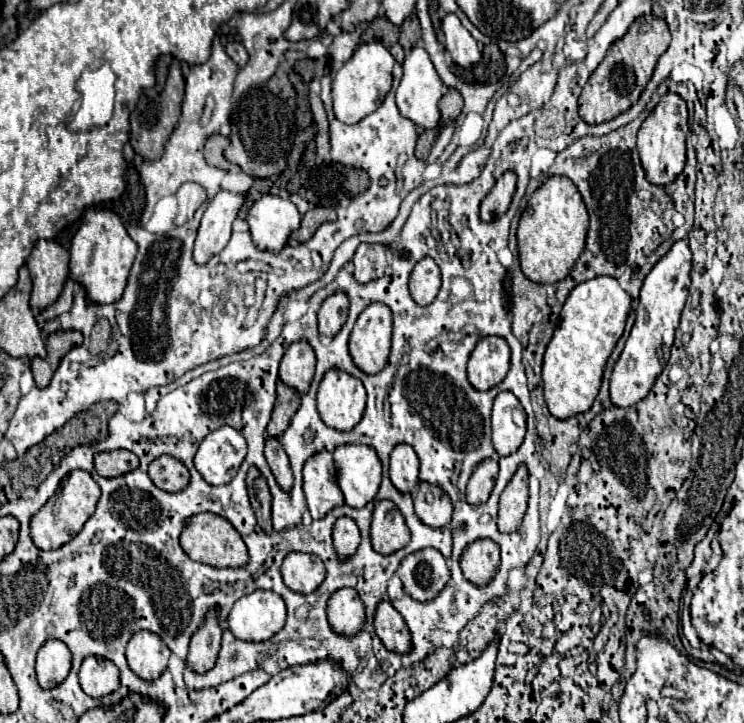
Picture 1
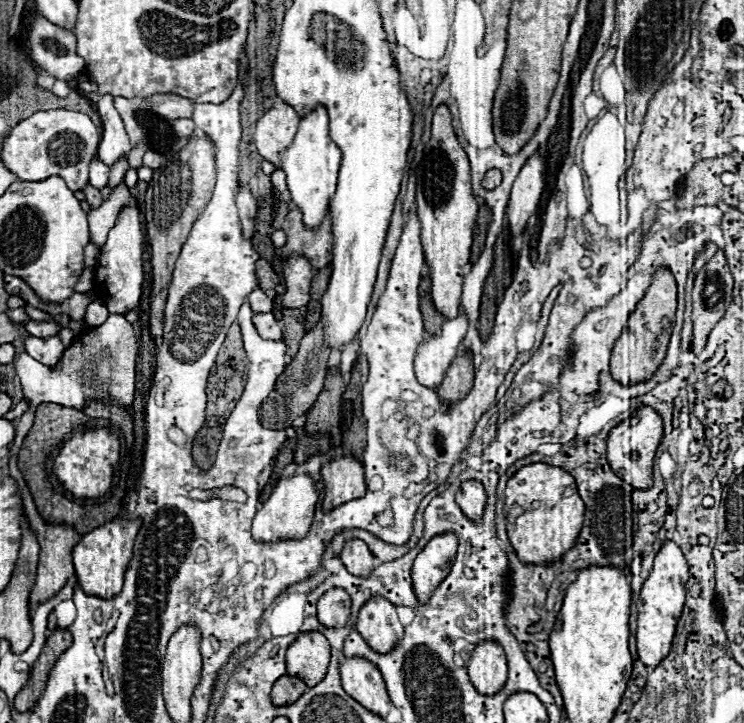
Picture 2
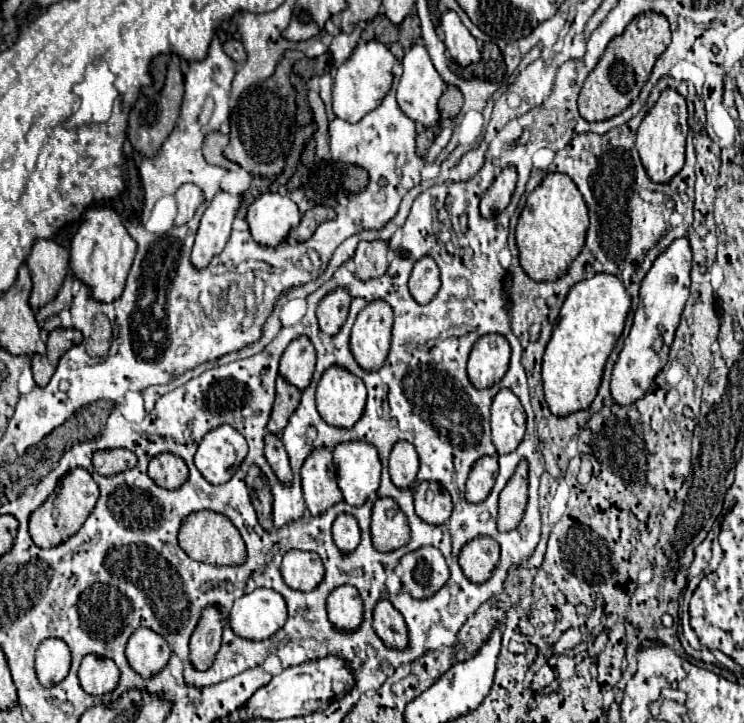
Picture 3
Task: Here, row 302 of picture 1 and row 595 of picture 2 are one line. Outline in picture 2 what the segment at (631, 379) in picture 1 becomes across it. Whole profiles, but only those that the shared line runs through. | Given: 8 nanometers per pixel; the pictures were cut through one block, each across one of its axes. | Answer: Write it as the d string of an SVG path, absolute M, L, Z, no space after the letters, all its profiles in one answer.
M664 540L654 558L654 568L648 580L644 582L636 604L638 606L638 630L636 630L638 656L648 668L656 668L656 664L660 664L660 660L670 652L676 624L686 600L686 580L688 580L688 564L682 550L678 548L676 542Z

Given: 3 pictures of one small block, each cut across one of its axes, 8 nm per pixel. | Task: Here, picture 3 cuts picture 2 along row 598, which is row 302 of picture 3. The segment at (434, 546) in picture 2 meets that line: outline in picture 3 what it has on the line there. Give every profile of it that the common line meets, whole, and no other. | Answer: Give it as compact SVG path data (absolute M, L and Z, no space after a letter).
M432 256L416 262L410 276L410 292L418 304L428 304L440 290L440 270Z

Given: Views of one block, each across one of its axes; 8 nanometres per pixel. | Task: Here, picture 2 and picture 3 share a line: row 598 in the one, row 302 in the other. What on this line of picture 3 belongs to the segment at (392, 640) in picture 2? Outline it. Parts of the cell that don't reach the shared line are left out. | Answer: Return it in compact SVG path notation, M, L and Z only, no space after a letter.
M384 300L370 302L356 316L350 336L350 350L362 368L376 370L384 364L390 350L392 318L392 308Z

